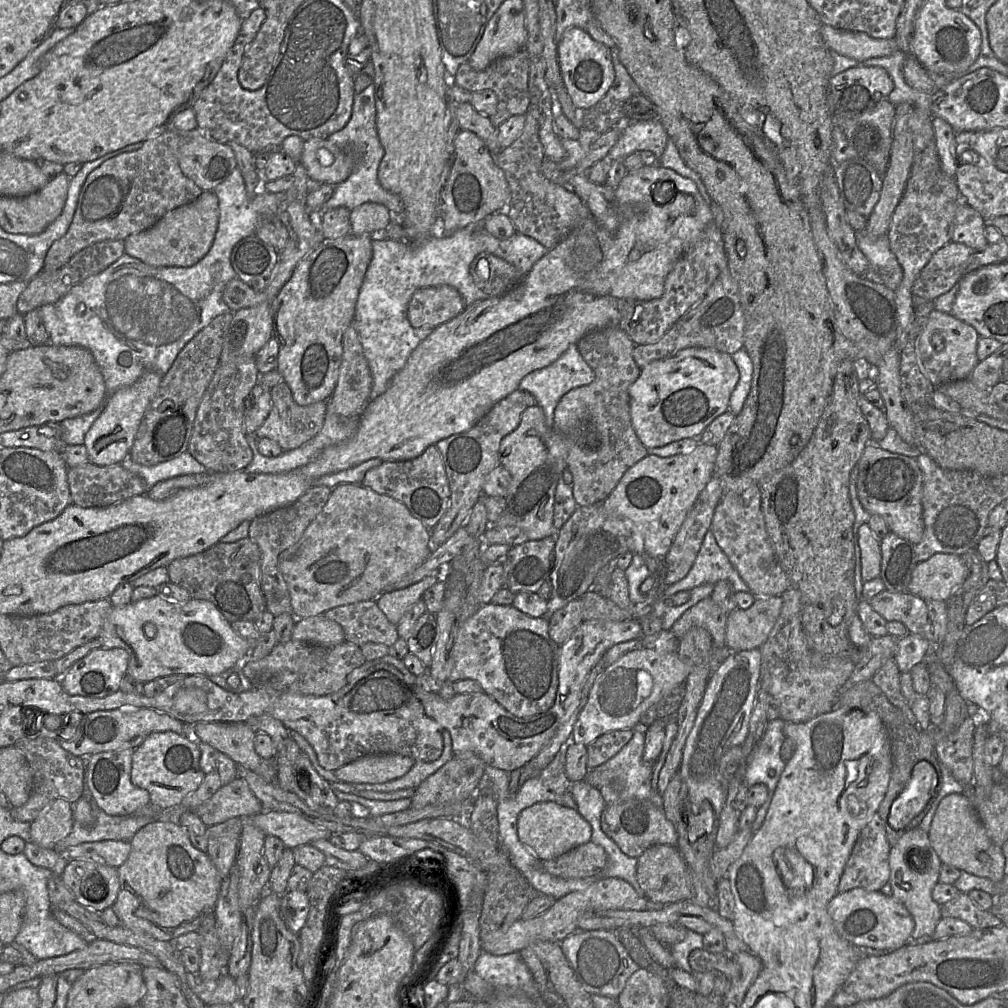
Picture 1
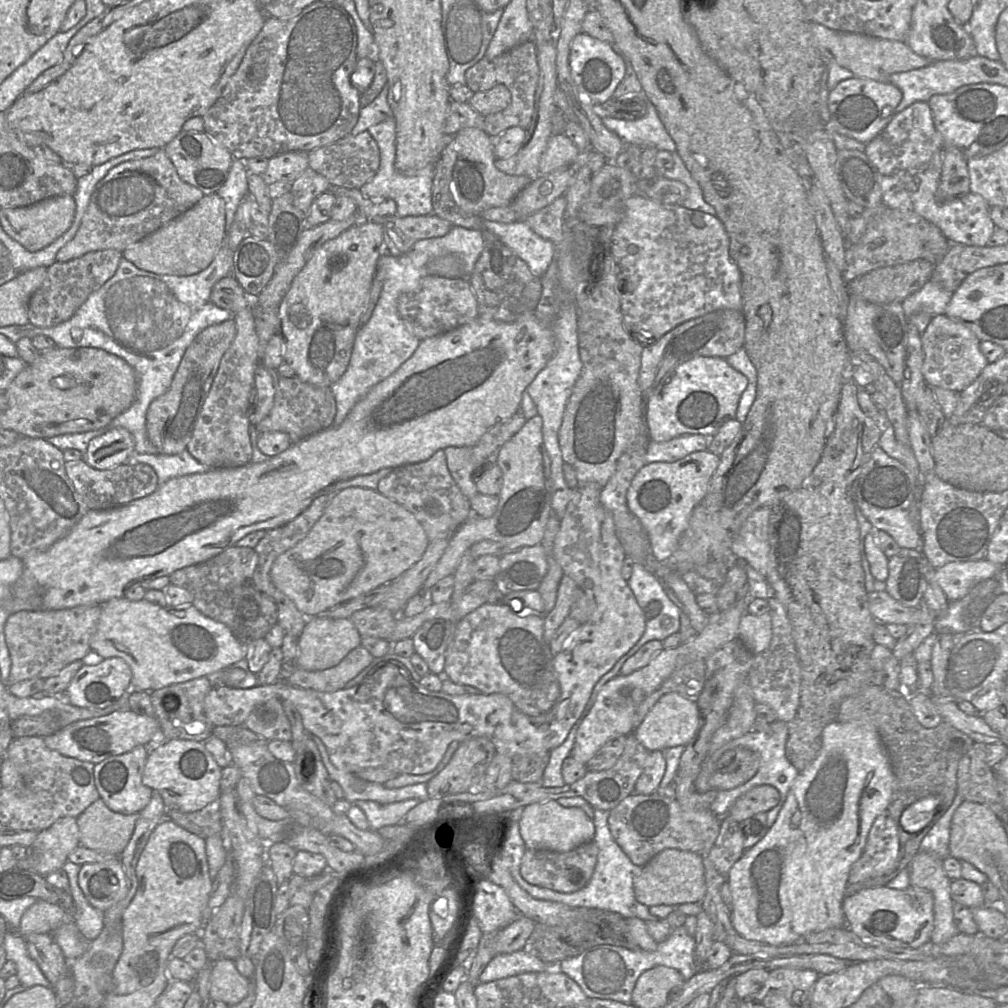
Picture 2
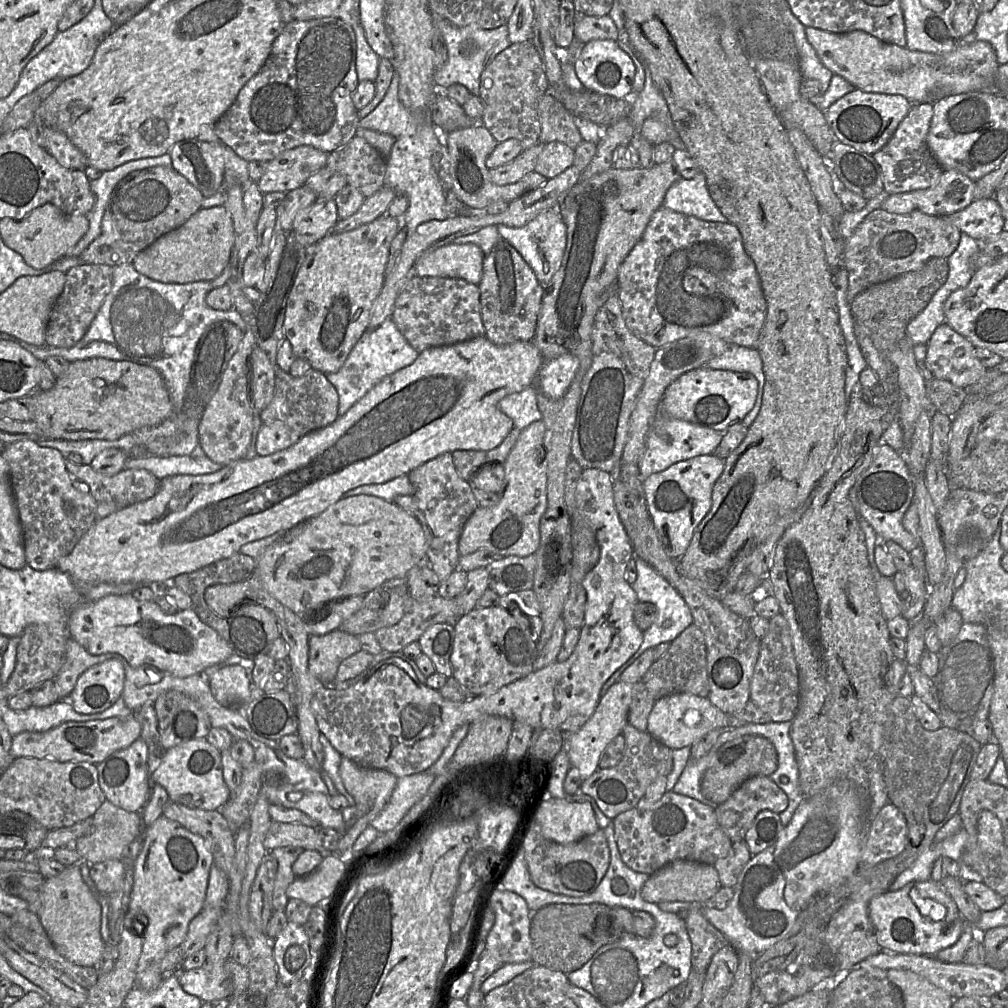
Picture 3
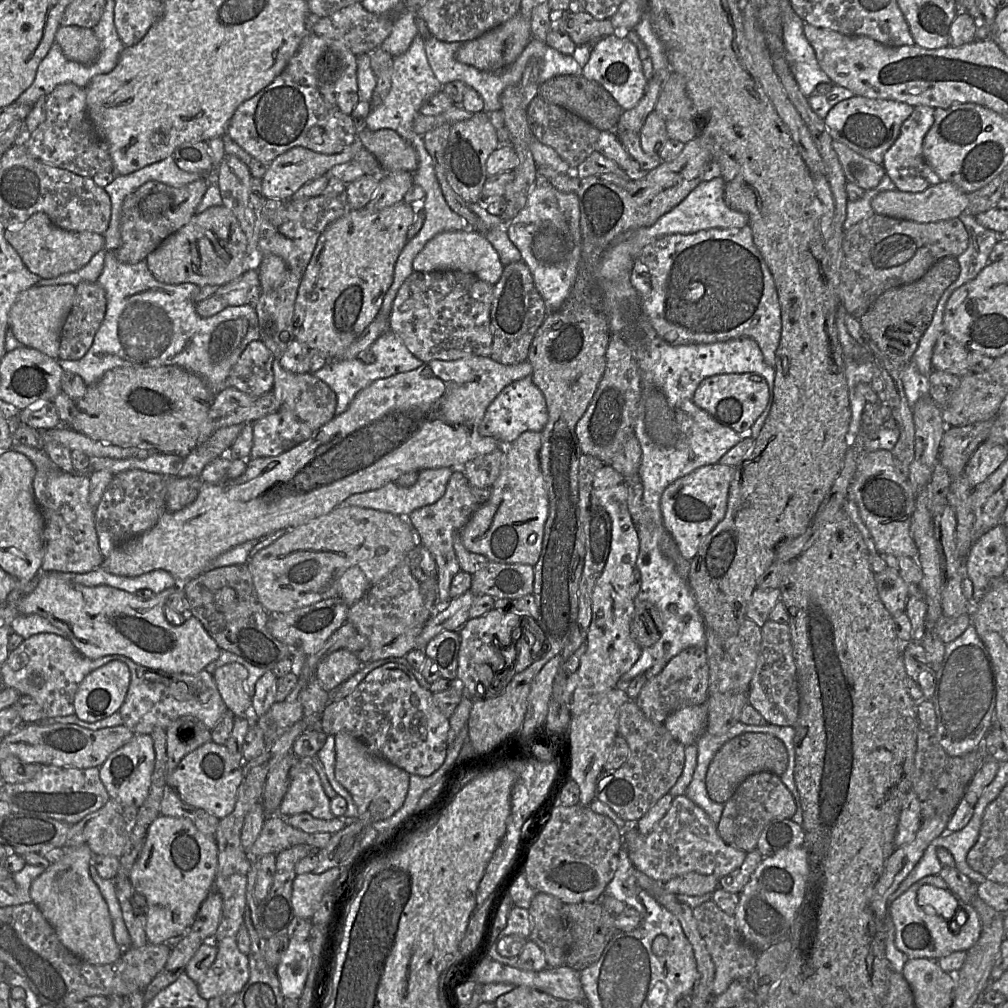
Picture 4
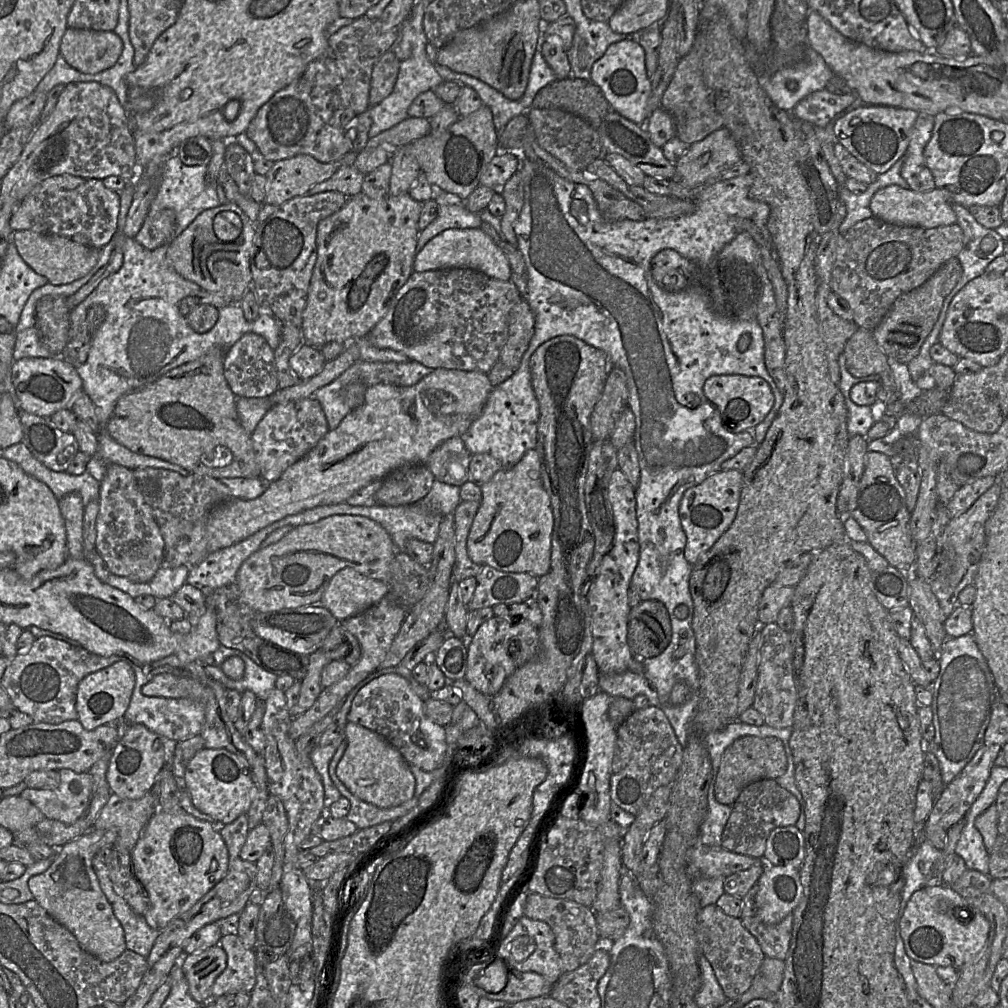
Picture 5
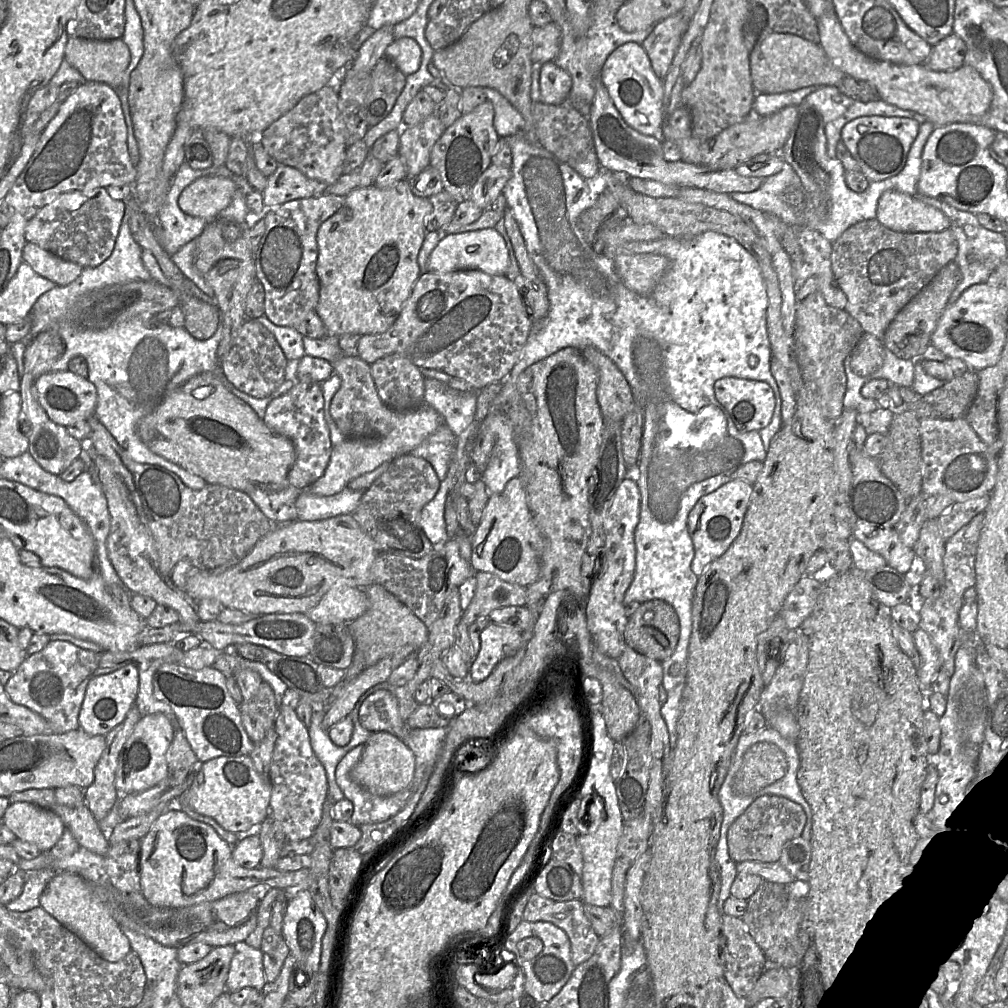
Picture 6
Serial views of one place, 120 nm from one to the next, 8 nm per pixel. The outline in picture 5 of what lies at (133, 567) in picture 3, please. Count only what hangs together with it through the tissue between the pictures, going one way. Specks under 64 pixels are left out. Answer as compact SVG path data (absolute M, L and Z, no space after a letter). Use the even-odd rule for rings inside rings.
M446 368L433 369L411 386L379 383L368 387L364 403L351 410L336 429L329 430L314 448L290 465L276 481L269 483L259 497L250 500L231 497L216 504L196 522L187 542L180 542L176 550L165 552L162 567L193 567L211 553L229 547L285 517L318 506L346 502L363 487L383 480L396 469L426 463L431 452L442 442L451 437L462 437L482 413L493 389L487 373Z

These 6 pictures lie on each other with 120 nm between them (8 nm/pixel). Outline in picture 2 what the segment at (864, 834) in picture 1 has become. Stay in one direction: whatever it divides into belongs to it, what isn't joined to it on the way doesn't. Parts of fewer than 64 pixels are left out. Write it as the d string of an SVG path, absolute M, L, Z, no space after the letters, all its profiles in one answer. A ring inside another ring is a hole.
M890 813L877 816L859 859L853 864L848 884L862 883L893 872L900 861L899 832Z

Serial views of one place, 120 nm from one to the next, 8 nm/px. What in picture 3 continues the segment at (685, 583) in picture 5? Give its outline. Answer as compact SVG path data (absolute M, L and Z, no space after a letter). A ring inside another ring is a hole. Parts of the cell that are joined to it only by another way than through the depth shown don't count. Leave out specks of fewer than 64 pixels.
M701 172L691 179L680 178L674 182L666 192L663 206L705 221L728 222L712 200ZM559 206L551 207L542 211L523 226L513 227L504 224L487 226L477 232L462 235L454 239L452 239L451 236L447 237L438 241L436 247L450 243L473 243L480 247L486 256L490 253L493 246L501 239L501 237L508 241L521 254L524 260L533 269L541 286L546 289L552 277L560 267L567 244L567 228L562 218ZM732 344L724 353L712 358L704 366L717 370L748 372L755 376L758 381L757 398L753 408L742 420L742 424L749 428L760 411L765 384L763 362L759 351L756 348ZM535 386L503 397L498 407L513 421L514 427L521 431L543 418L538 407ZM660 406L647 436L645 452L640 463L641 477L645 479L683 460L713 454L724 434L685 420L669 417L662 413ZM635 557L637 579L631 584L640 602L652 602L658 608L655 622L643 632L643 642L632 658L638 658L649 648L655 648L660 643L671 643L684 629L694 623L691 610L681 594L655 568L640 557Z

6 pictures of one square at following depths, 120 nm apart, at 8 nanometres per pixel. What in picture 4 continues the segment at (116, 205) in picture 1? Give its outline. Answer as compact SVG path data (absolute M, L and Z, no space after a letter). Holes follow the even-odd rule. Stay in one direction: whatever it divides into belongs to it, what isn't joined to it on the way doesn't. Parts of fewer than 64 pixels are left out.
M215 175L180 187L149 181L132 192L121 208L121 245L114 250L117 260L127 264L145 260L165 239L181 229L196 214L197 206L202 201L209 183L215 184Z

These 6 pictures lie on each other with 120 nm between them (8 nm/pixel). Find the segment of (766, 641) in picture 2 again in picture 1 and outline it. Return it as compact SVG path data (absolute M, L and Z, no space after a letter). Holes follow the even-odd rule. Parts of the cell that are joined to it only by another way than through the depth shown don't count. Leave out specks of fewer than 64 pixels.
M771 596L757 598L748 609L732 611L726 621L726 646L733 652L760 649L779 617L782 605L781 596Z

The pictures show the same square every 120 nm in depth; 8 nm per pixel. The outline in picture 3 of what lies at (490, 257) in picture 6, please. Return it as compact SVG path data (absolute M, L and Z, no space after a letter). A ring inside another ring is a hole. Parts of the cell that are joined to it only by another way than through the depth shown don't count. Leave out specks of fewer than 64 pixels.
M450 243L426 251L416 262L414 274L420 277L460 278L478 285L484 257L481 248L473 243Z

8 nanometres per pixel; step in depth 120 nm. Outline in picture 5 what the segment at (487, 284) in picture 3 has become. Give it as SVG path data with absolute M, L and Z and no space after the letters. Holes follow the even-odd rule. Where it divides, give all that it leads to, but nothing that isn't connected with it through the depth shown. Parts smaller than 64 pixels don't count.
M523 297L509 315L508 338L500 351L499 358L488 373L495 388L508 379L519 367L534 334L535 317Z

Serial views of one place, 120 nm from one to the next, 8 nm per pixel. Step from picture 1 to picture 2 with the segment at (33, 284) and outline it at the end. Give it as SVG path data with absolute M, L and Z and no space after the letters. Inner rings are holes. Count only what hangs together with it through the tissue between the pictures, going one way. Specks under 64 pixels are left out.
M106 249L89 252L67 262L53 263L47 268L46 279L29 300L29 322L39 328L47 328L69 320L89 295L115 274L122 257L122 252Z

